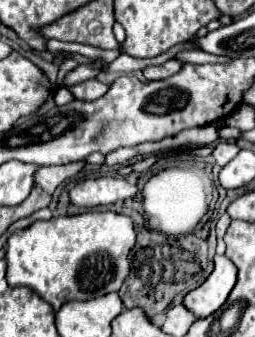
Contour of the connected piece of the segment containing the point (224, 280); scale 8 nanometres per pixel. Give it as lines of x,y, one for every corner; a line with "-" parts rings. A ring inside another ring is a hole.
215,256
215,270
209,278
183,298
183,306
197,318
207,318
223,306
237,282
237,268
227,256

